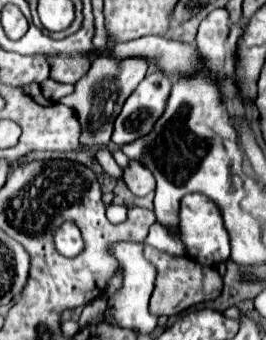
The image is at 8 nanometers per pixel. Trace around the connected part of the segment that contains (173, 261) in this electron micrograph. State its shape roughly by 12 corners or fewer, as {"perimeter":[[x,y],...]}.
{"perimeter":[[144,245],[158,269],[150,313],[216,299],[222,277],[186,255]]}

